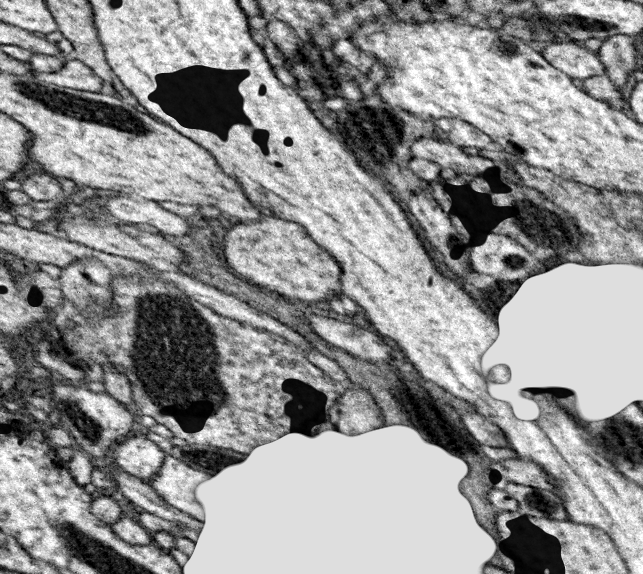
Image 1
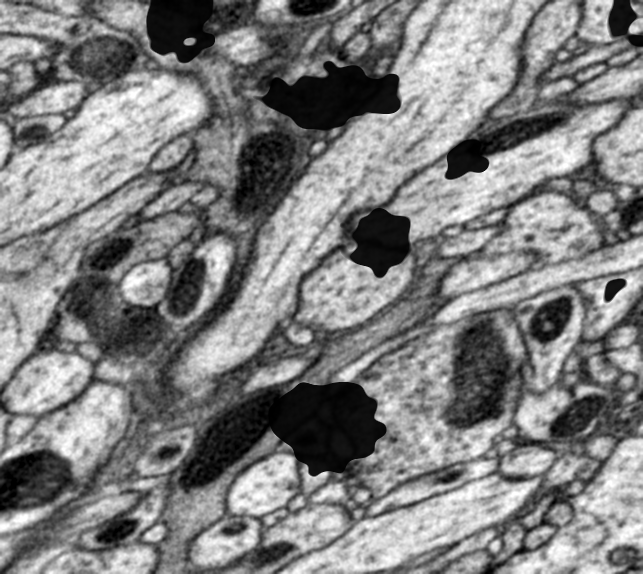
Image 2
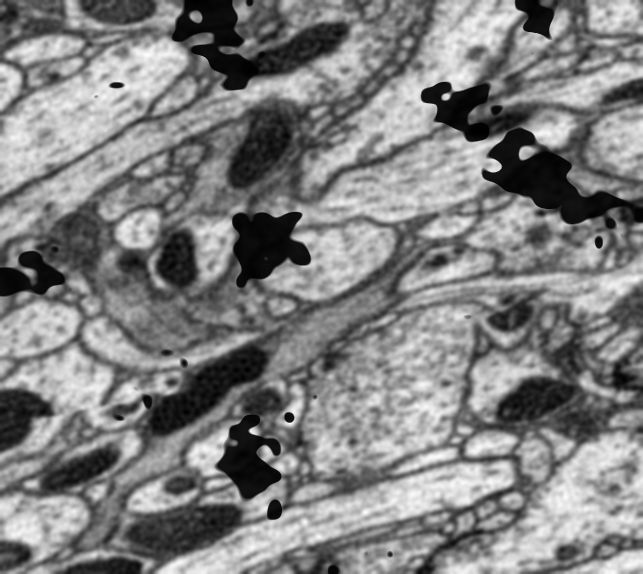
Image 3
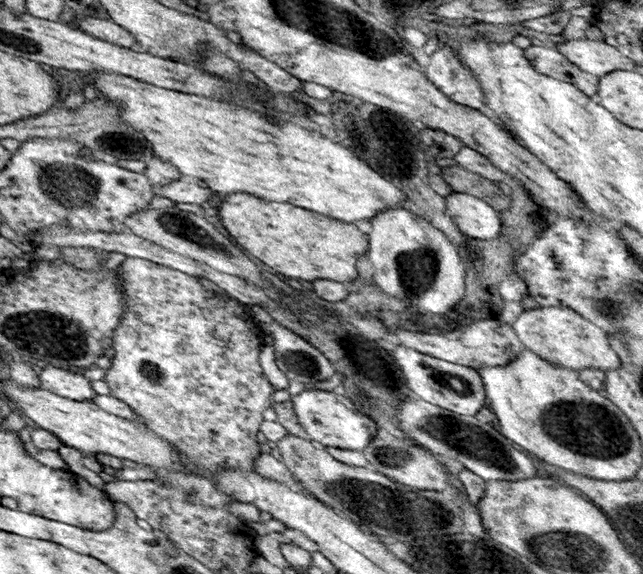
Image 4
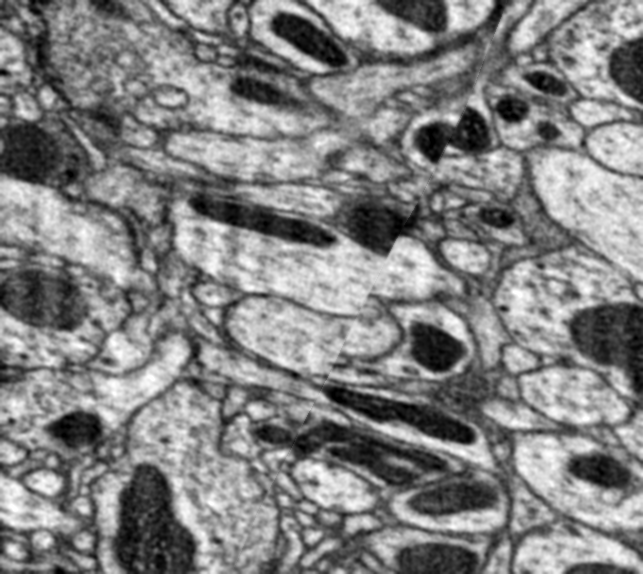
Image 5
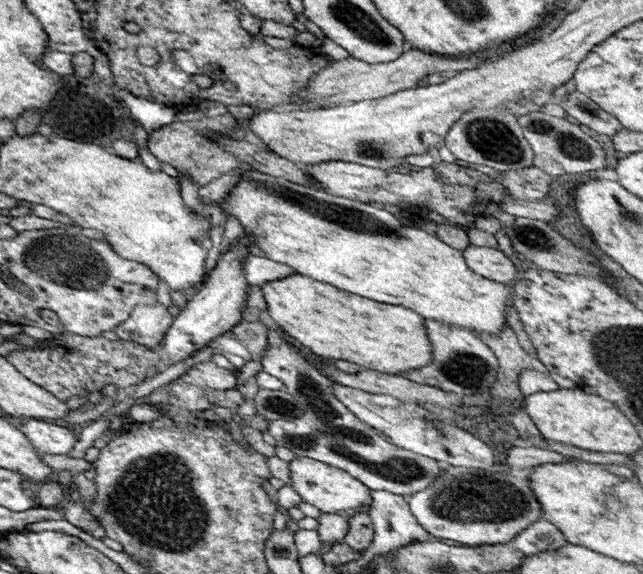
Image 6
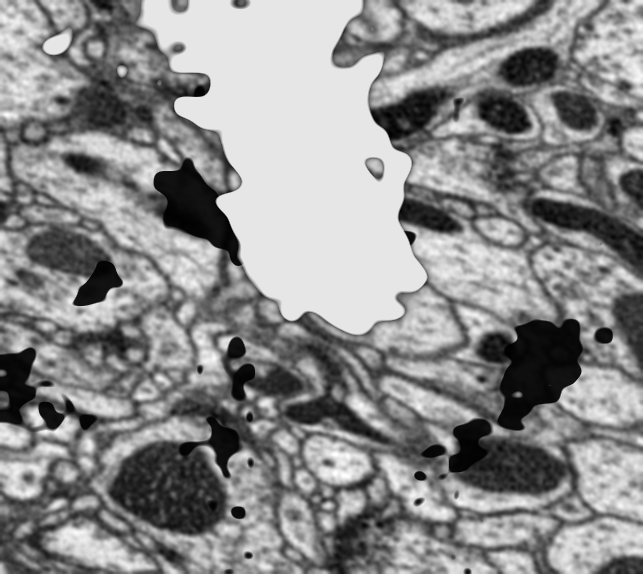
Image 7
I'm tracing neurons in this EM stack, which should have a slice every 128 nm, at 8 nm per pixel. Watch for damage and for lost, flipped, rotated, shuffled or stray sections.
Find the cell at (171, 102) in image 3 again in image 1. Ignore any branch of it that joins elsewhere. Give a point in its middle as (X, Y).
(460, 133)

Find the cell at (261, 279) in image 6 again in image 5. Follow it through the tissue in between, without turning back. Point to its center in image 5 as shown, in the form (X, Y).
(212, 295)

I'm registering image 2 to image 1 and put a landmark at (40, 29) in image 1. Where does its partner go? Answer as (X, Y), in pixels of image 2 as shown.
(595, 37)

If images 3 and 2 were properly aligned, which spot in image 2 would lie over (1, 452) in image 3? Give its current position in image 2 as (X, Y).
(50, 507)

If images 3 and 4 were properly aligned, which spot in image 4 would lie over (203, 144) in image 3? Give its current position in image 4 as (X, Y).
(416, 128)

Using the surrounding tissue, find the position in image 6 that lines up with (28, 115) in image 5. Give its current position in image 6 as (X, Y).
(73, 74)

